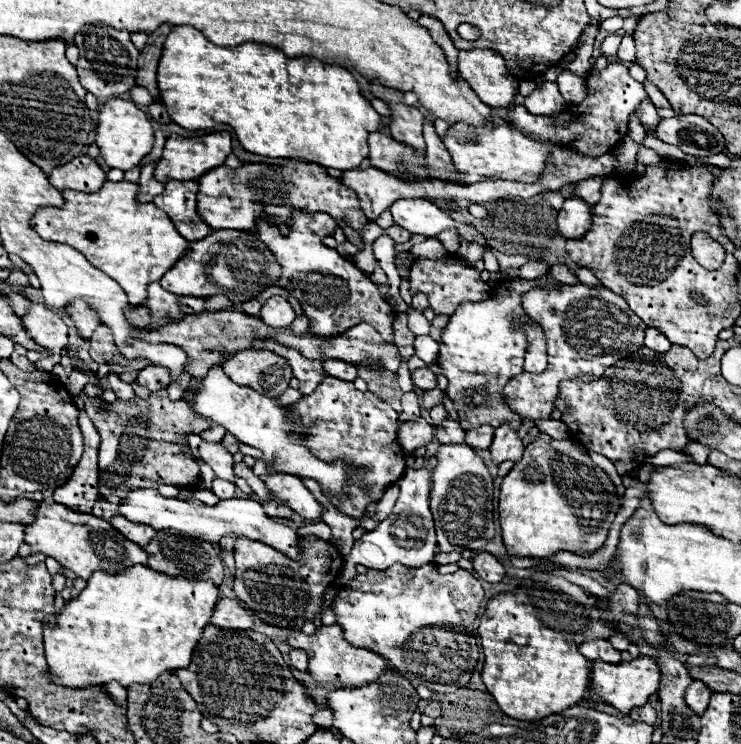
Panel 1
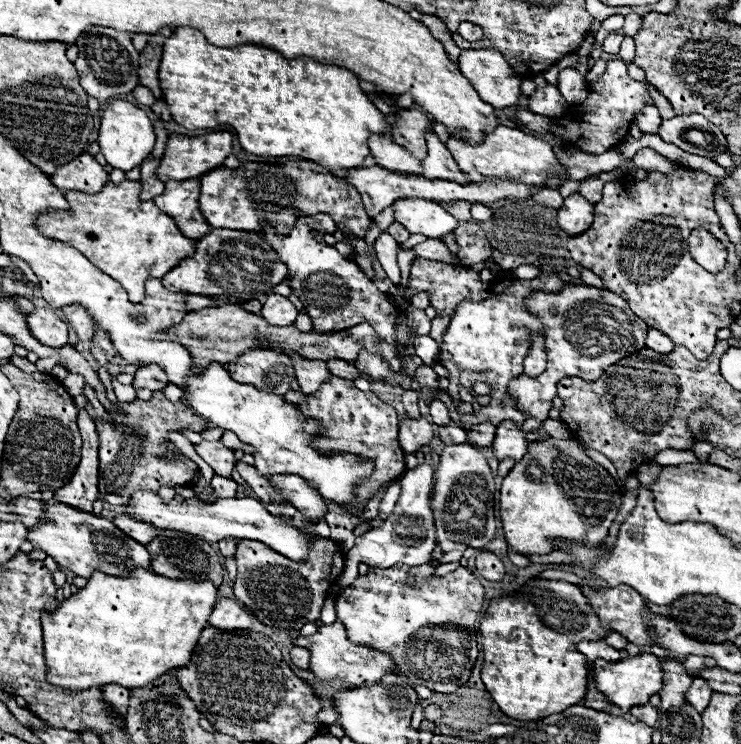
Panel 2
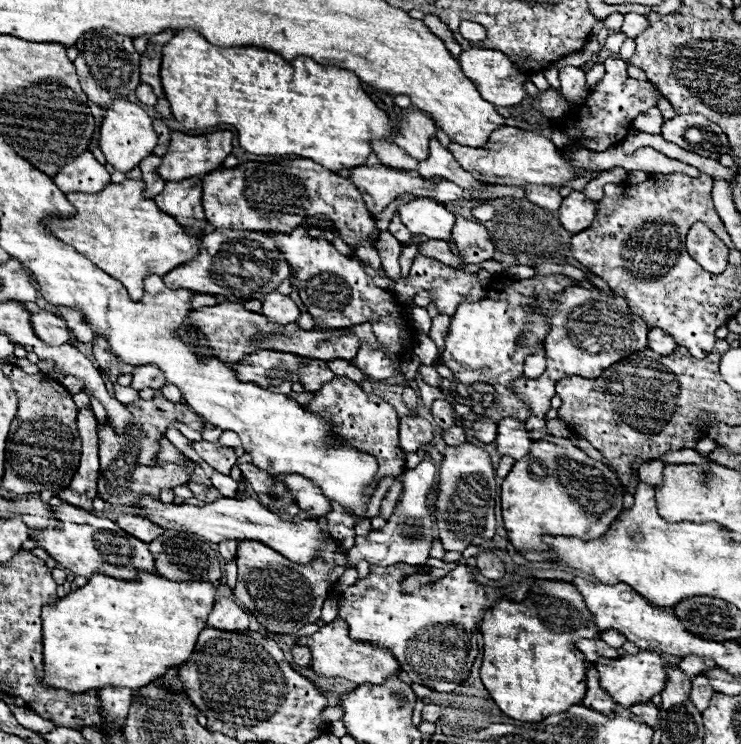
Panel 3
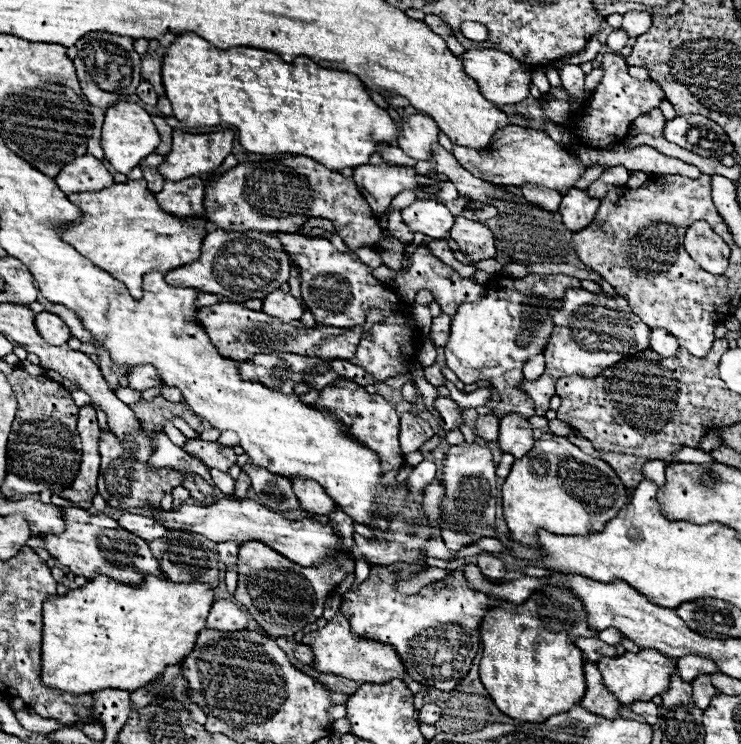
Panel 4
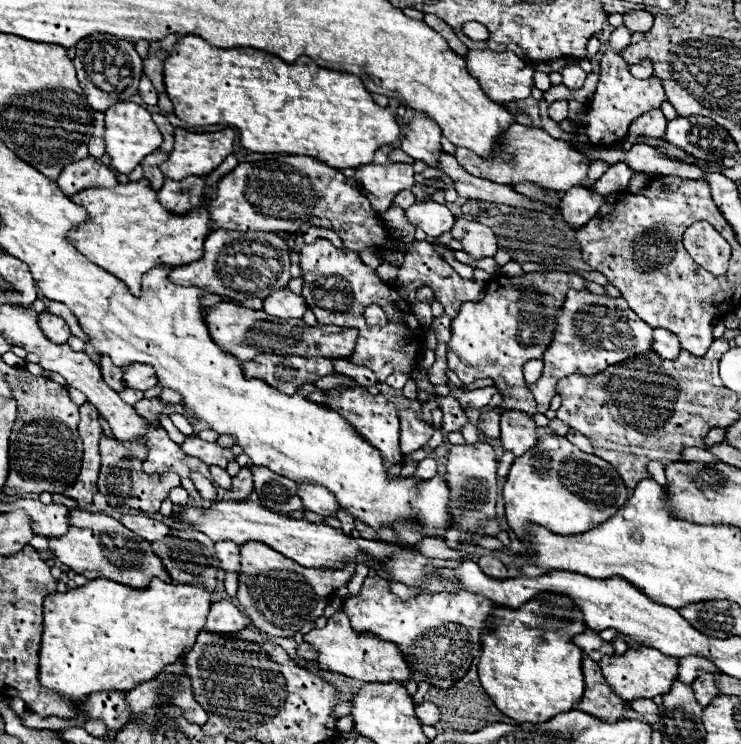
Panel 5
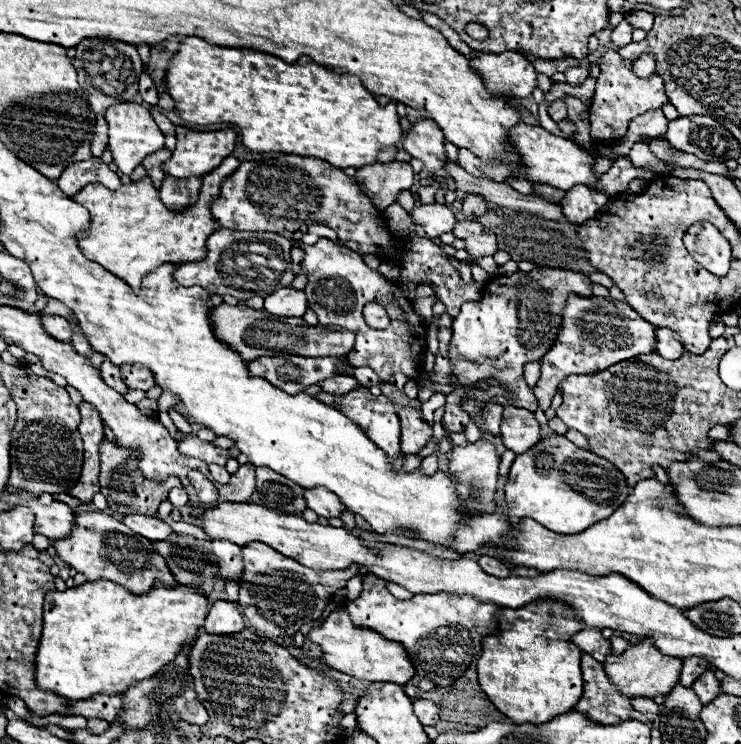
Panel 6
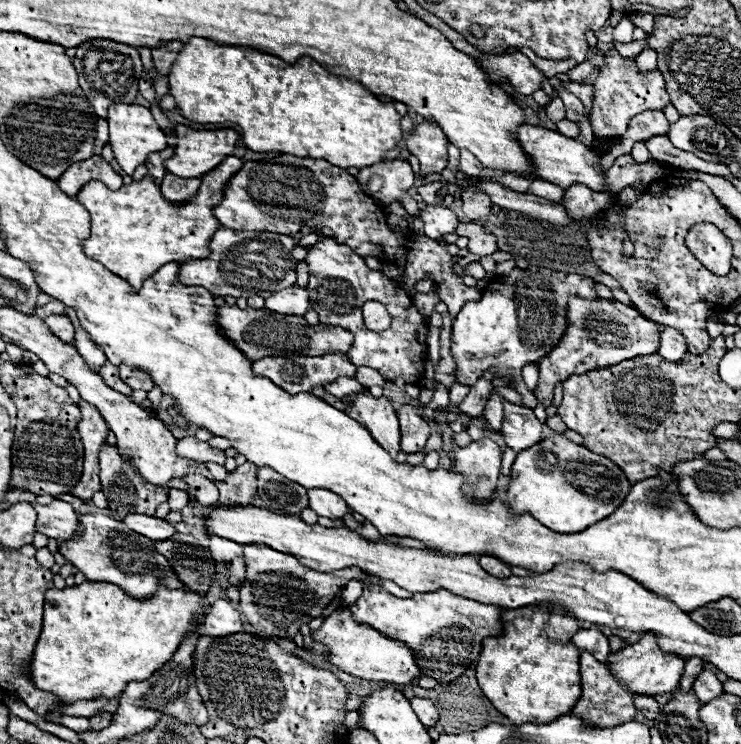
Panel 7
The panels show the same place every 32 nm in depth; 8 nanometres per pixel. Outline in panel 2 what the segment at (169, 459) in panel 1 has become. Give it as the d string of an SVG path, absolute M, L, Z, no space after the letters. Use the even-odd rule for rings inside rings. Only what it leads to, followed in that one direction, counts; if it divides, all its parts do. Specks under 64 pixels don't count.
M162 390L154 392L150 400L136 398L132 402L116 402L116 406L126 416L126 422L122 422L122 424L118 424L110 412L106 412L104 416L98 416L94 412L92 404L86 402L86 410L94 418L98 434L100 434L100 482L104 482L102 500L106 500L110 504L120 500L120 504L122 504L122 502L126 502L126 498L130 498L130 494L134 490L144 490L144 488L158 490L160 486L188 486L194 480L198 466L190 458L180 454L180 450L170 442L170 432L182 432L184 428L192 430L192 432L202 432L208 428L208 422L204 418L198 418L198 414L194 414L194 410L190 410L190 406L184 400L170 402ZM132 418L140 418L140 424L132 424L134 422Z

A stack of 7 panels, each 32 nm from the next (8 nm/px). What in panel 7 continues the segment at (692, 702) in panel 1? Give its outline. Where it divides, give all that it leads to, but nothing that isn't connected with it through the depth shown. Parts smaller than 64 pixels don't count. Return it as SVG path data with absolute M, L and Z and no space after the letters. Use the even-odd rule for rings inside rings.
M704 670L704 672L696 678L692 690L694 690L696 696L700 698L700 702L706 704L706 702L710 702L712 698L716 698L716 696L722 694L722 682L716 678L714 672Z

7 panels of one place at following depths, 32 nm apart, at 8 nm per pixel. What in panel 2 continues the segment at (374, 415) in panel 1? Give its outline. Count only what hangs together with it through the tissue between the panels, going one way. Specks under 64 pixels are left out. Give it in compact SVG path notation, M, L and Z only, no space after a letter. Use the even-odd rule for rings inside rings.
M328 378L314 394L310 394L304 402L298 404L298 410L306 418L314 418L318 422L318 436L310 442L318 452L322 454L354 454L362 460L374 462L374 472L356 488L356 502L344 504L342 508L352 514L360 516L368 500L376 496L376 492L382 488L384 482L398 480L402 472L406 470L404 464L404 450L398 444L398 414L396 410L382 402L372 392L362 392L354 386L354 382L344 378Z

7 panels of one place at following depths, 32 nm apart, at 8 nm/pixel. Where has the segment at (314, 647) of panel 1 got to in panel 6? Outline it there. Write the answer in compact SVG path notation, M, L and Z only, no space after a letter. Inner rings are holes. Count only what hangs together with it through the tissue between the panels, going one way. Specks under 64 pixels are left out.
M344 610L332 612L324 626L312 628L306 636L310 642L318 644L322 648L322 664L344 672L352 678L358 680L368 680L368 682L394 682L394 684L406 684L414 676L412 662L408 654L404 652L402 644L384 640L380 634L374 634L372 630L366 628L354 628L350 616Z

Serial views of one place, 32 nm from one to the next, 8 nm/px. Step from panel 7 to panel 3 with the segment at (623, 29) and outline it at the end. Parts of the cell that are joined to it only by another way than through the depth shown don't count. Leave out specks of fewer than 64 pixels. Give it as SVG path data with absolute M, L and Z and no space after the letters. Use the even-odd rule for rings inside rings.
M614 32L614 34L610 34L610 36L606 38L604 48L606 48L608 52L612 52L612 54L618 54L618 52L620 52L620 46L622 46L624 40L626 40L626 36L624 36L622 32Z

